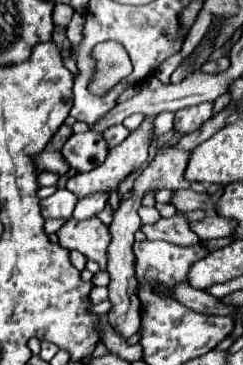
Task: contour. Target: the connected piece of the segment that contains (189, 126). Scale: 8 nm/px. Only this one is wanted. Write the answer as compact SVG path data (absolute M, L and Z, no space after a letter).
M202 103L202 105L196 105L196 107L180 109L180 111L174 113L174 131L194 133L210 117L212 117L212 103Z

